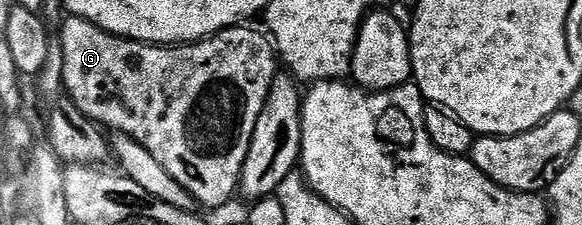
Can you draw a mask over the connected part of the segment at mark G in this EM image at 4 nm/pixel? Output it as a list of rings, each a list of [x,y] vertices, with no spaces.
[[[68,16],[57,33],[57,44],[63,52],[63,87],[66,96],[71,96],[70,104],[96,125],[107,131],[124,133],[137,143],[141,143],[141,147],[145,147],[145,151],[149,151],[149,155],[153,155],[153,159],[157,159],[157,163],[161,163],[161,167],[165,167],[165,171],[169,171],[169,175],[173,175],[173,179],[177,179],[177,183],[181,183],[181,187],[185,187],[185,191],[189,191],[191,198],[200,206],[219,209],[231,196],[236,196],[241,167],[245,163],[245,155],[249,155],[249,143],[253,139],[253,127],[257,127],[257,115],[261,115],[261,107],[269,95],[269,87],[277,72],[277,53],[272,42],[263,33],[264,38],[257,30],[247,28],[251,27],[222,29],[212,37],[204,37],[201,41],[185,45],[148,45],[145,41],[131,41],[128,37],[118,37],[117,34],[105,31],[80,17]]]

